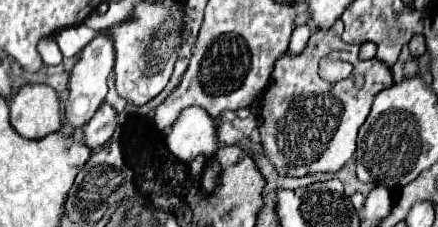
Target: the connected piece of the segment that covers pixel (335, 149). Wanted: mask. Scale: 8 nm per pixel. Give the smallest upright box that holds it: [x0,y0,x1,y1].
[258,19,392,177]

